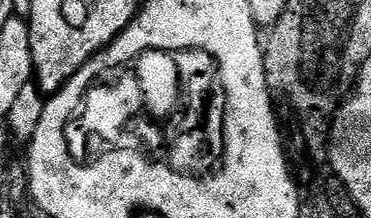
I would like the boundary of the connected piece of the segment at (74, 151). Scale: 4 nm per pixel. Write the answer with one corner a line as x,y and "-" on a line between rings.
153,50
133,54
129,60
109,66
87,84
87,88
83,90
83,98
61,126
71,162
83,164
85,168
93,168
95,164
107,158
107,154
121,142
125,134
131,134
133,126
137,126
133,110
137,108
137,104
143,102
143,82
139,74
139,64
151,52

